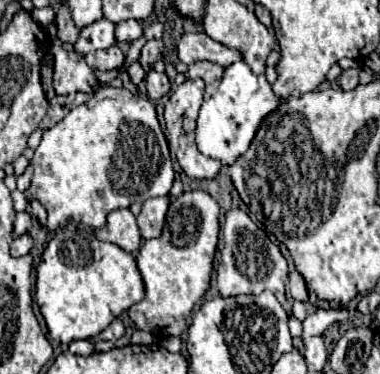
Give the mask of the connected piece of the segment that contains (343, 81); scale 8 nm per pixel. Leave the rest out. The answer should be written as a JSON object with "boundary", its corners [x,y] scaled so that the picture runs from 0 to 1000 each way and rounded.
{"boundary":[[[924,179],[924,184],[908,184],[892,206],[892,233],[903,243],[929,243],[939,227],[945,227],[945,179]]]}

